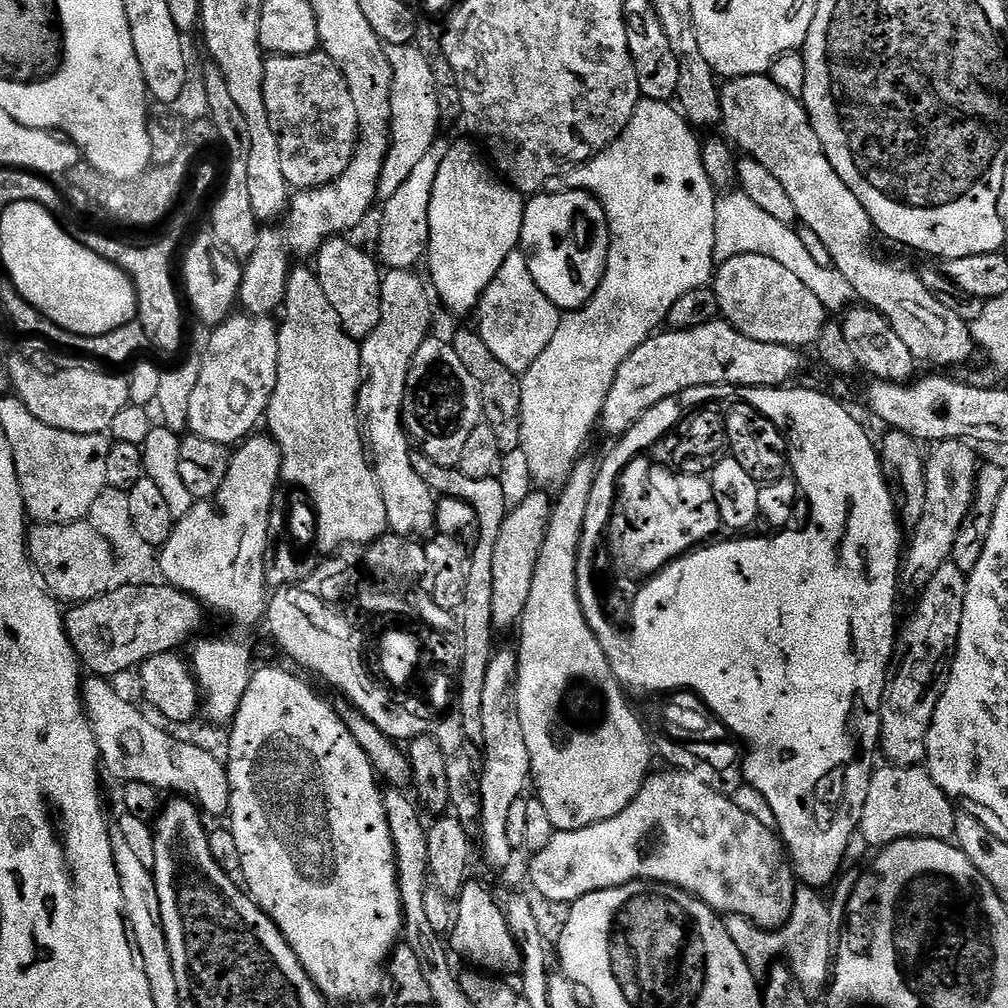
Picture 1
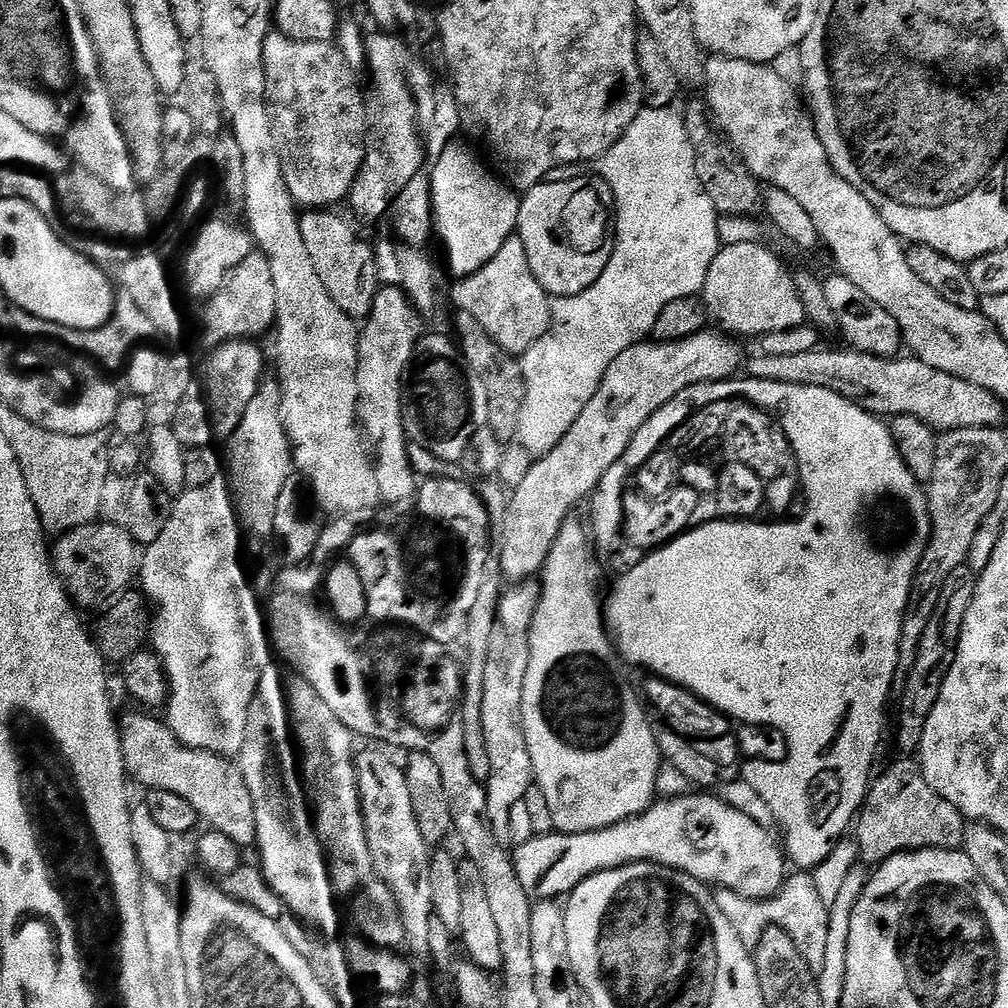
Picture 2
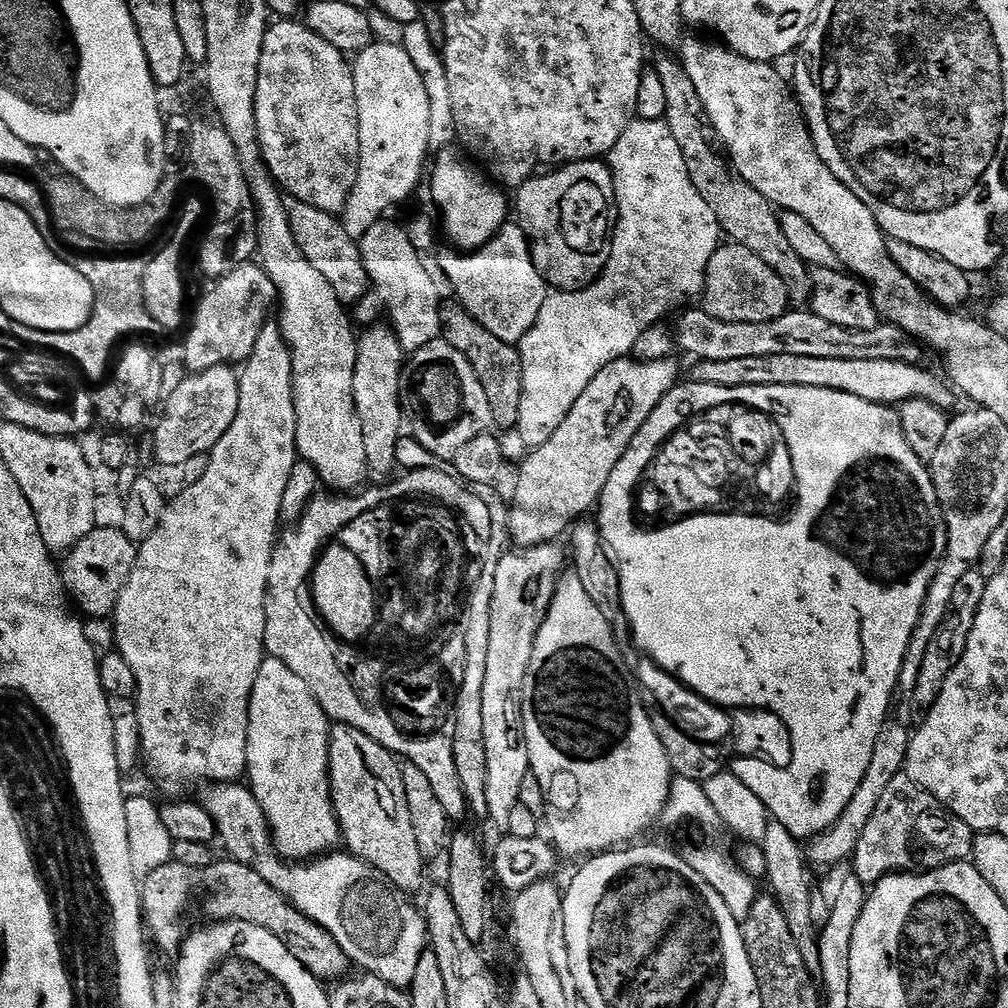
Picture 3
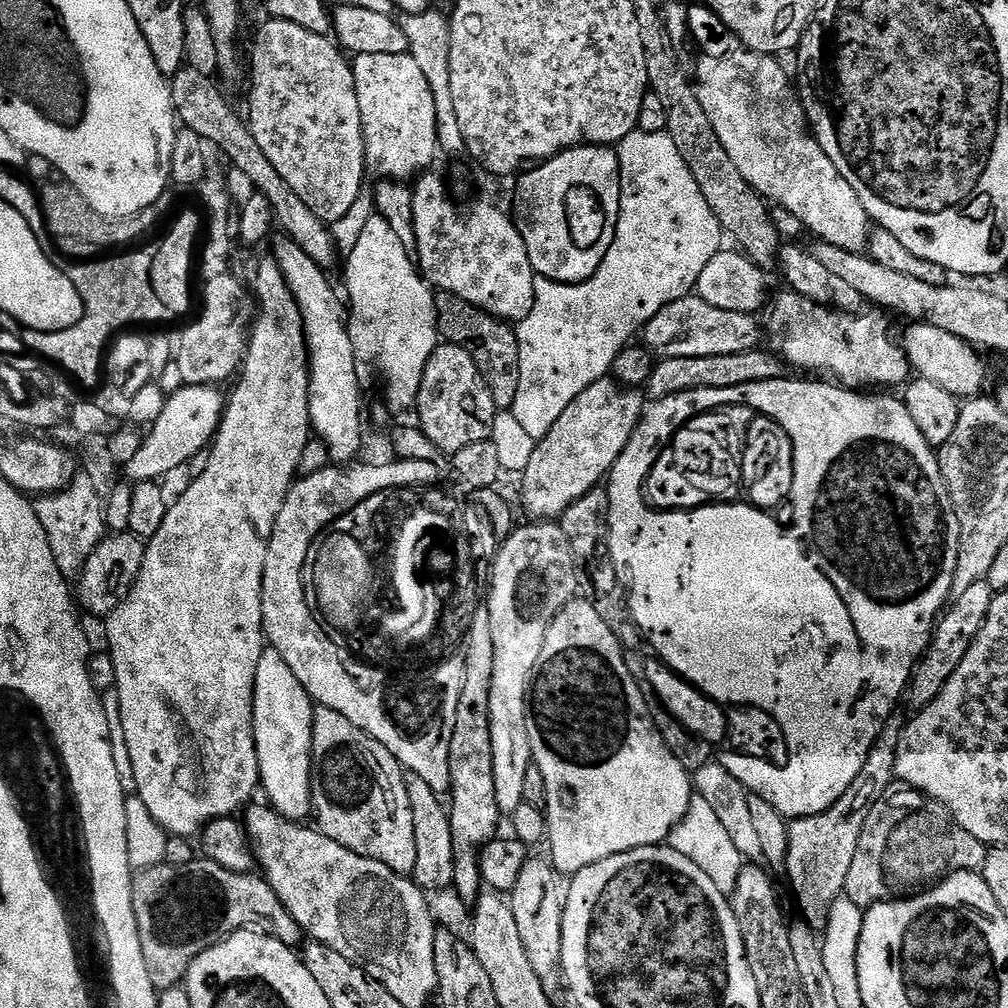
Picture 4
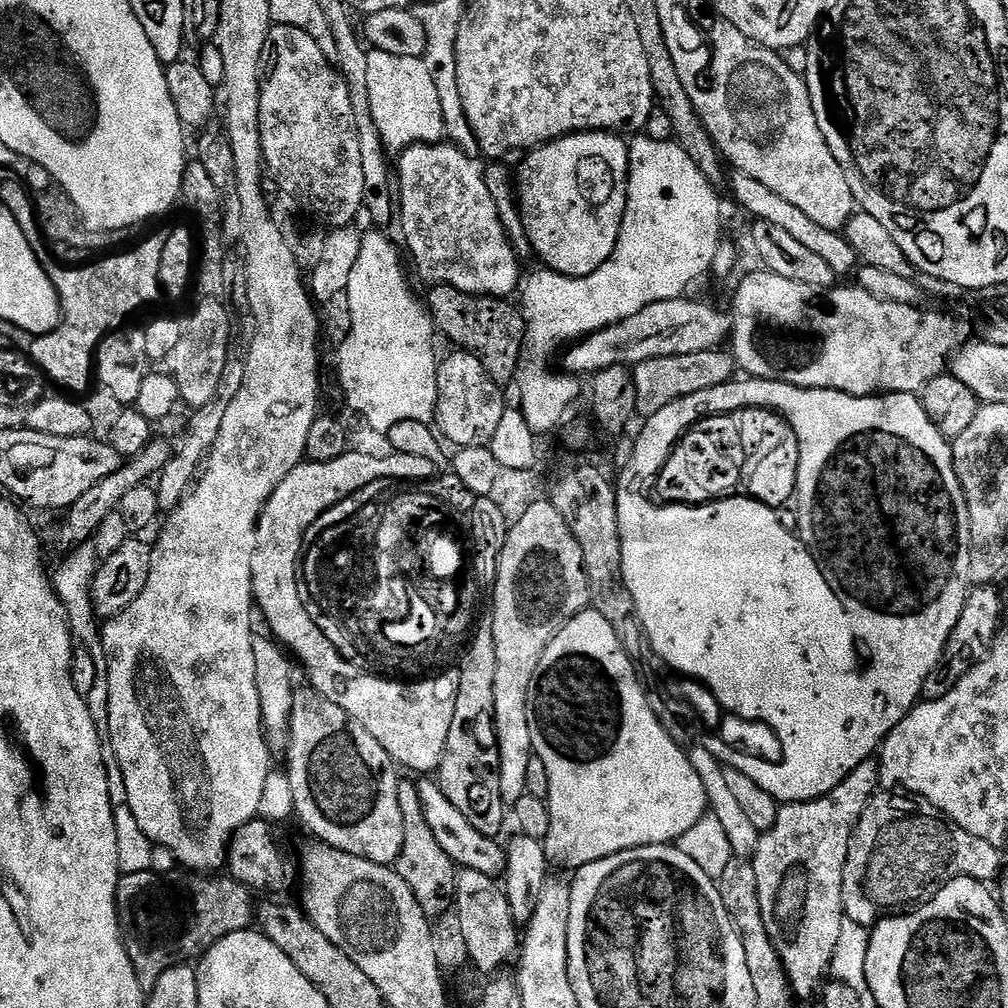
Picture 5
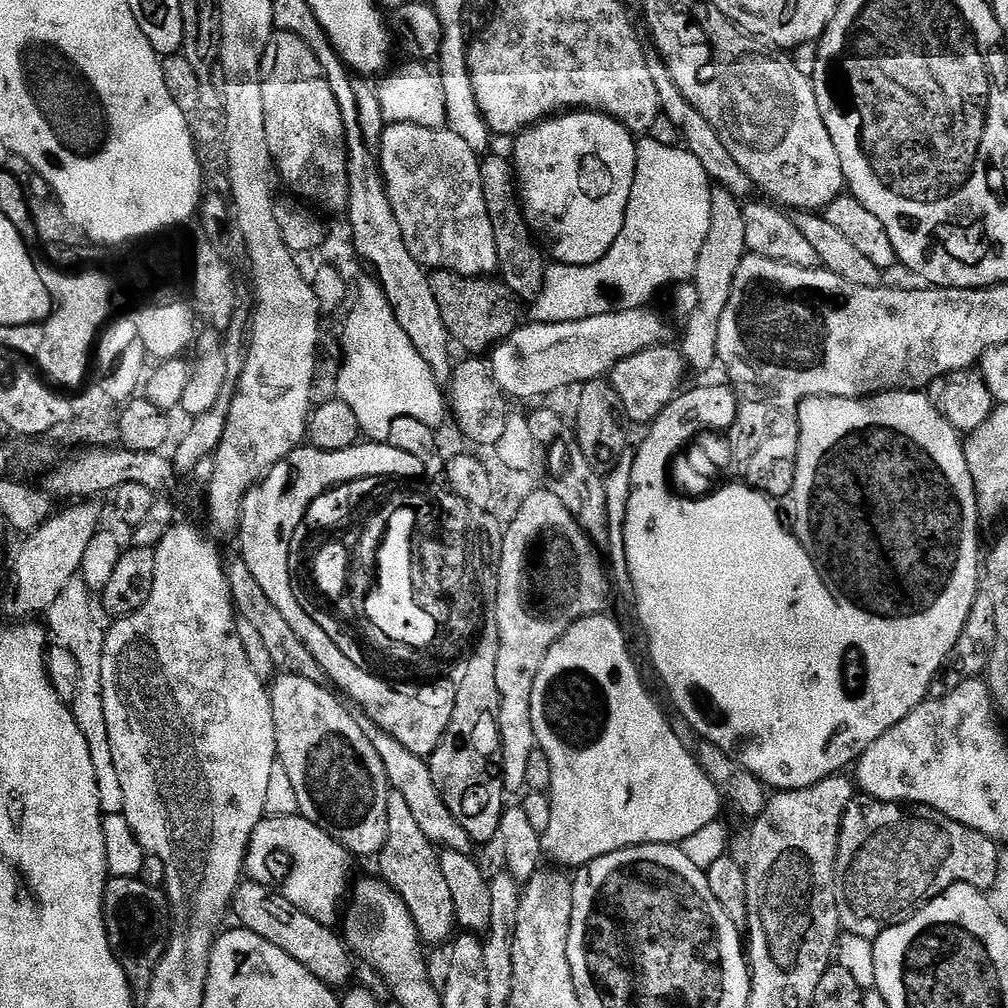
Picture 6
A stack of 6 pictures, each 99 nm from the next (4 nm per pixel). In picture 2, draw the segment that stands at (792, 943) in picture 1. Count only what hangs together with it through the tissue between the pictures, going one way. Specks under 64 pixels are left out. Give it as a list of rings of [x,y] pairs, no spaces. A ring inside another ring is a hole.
[[[804,870],[797,871],[795,874],[797,876],[789,875],[785,879],[780,891],[770,900],[751,900],[734,894],[729,888],[719,889],[715,893],[718,910],[726,914],[726,922],[734,926],[738,938],[742,938],[742,942],[750,950],[755,948],[768,927],[780,927],[794,940],[794,944],[809,967],[818,970],[822,962],[826,960],[826,934],[830,926],[828,917],[830,904],[826,896],[824,900],[823,894],[820,893],[820,888],[816,885],[815,878],[812,877],[815,875]]]

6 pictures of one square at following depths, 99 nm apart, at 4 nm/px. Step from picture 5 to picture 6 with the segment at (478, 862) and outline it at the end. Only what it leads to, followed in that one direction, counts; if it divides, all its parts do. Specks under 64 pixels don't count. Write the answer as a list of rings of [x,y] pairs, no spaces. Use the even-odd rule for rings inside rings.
[[[357,715],[356,721],[358,726],[362,726],[362,734],[366,734],[366,738],[370,738],[370,746],[374,746],[374,750],[378,750],[378,758],[382,758],[382,762],[386,766],[391,791],[402,794],[402,798],[406,798],[422,834],[426,834],[429,842],[441,849],[449,852],[471,853],[474,842],[466,834],[466,830],[462,830],[462,826],[454,818],[454,814],[450,814],[450,810],[444,805],[444,799],[440,797],[440,791],[432,777],[432,771],[428,769],[428,760],[406,750],[406,746],[402,746],[402,742],[398,742],[398,738],[386,734],[386,730],[382,730],[368,716]]]

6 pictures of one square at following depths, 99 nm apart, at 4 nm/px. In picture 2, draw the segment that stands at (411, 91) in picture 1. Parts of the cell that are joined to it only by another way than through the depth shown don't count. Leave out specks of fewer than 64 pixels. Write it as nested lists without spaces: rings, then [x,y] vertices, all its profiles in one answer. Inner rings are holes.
[[[376,30],[364,42],[368,54],[366,68],[372,71],[372,81],[366,84],[370,121],[368,153],[364,155],[347,203],[352,204],[353,214],[368,224],[385,219],[391,203],[398,198],[419,168],[424,166],[424,137],[436,113],[438,88],[432,85],[433,73],[429,65],[419,55],[416,57],[400,38],[399,35]]]

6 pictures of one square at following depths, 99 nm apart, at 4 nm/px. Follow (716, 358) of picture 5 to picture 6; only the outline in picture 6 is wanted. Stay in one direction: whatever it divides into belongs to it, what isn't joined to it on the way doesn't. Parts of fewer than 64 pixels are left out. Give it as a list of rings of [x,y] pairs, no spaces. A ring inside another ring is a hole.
[[[661,346],[642,350],[630,358],[622,358],[622,362],[612,367],[610,373],[612,389],[618,394],[618,398],[622,398],[624,415],[633,425],[634,423],[651,425],[661,410],[671,400],[676,399],[685,387],[684,375],[689,375],[690,365],[685,360],[683,351],[679,347],[672,347]]]

